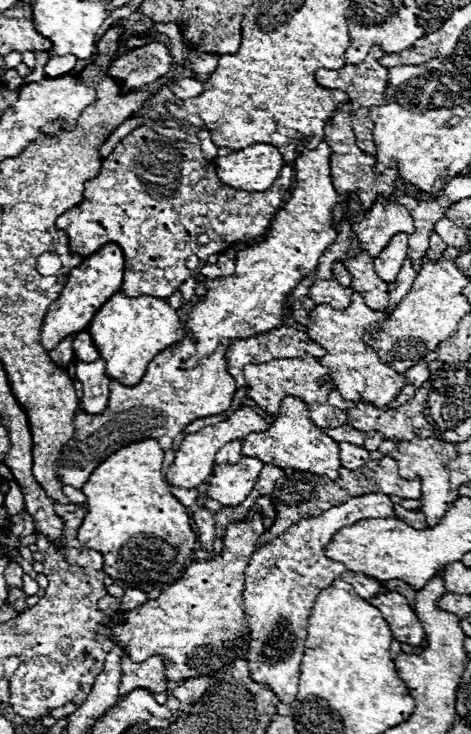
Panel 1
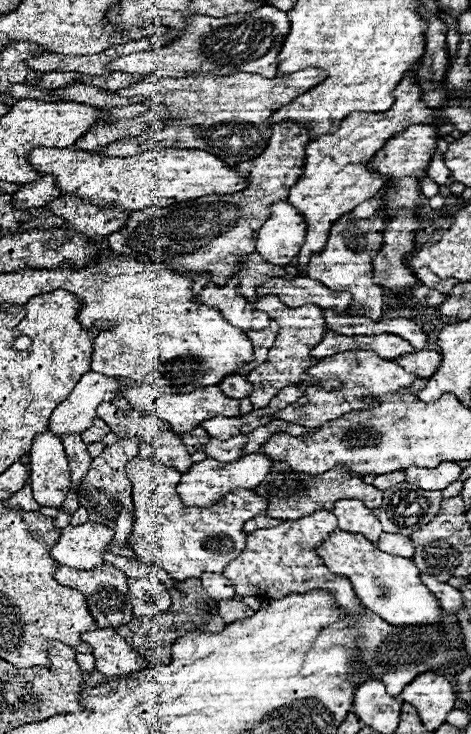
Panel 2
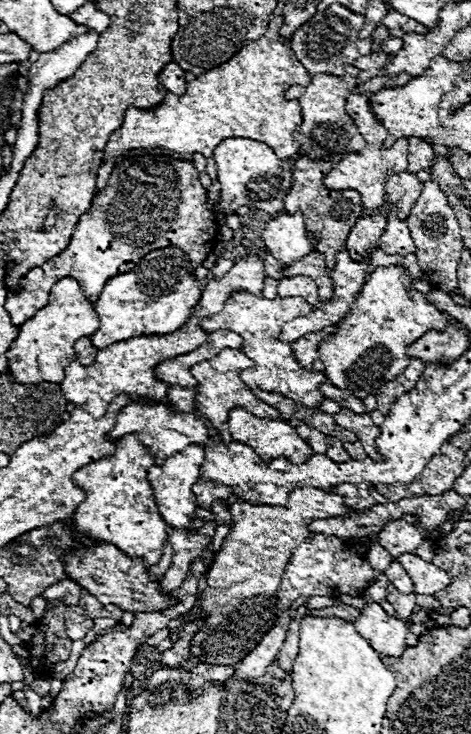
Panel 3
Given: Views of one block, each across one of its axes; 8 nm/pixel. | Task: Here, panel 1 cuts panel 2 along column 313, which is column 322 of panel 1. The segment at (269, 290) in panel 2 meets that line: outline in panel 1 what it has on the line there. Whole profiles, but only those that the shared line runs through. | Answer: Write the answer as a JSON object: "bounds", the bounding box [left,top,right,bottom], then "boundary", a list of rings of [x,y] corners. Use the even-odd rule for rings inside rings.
{"bounds":[308,280,352,308],"boundary":[[[316,280],[308,290],[308,298],[312,298],[316,304],[328,304],[332,308],[346,308],[352,294],[352,288],[346,288],[336,280]]]}

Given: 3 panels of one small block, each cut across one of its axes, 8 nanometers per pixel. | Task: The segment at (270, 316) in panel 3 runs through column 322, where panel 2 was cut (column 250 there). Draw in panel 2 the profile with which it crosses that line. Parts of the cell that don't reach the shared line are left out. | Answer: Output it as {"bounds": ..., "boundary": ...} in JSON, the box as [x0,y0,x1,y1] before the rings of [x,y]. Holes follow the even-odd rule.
{"bounds":[248,296,326,406],"boundary":[[[264,296],[256,302],[258,310],[264,310],[270,314],[272,320],[276,320],[280,324],[280,332],[276,336],[274,346],[268,352],[268,358],[264,364],[260,364],[258,368],[254,368],[248,374],[248,382],[254,384],[254,392],[250,394],[250,400],[254,406],[268,406],[268,402],[286,386],[298,384],[298,382],[309,382],[314,384],[315,378],[304,373],[310,366],[314,366],[318,360],[314,356],[310,356],[310,350],[320,342],[320,338],[324,338],[326,334],[326,320],[324,320],[324,312],[314,306],[300,306],[300,308],[288,308],[280,302],[278,296]],[[298,374],[303,374],[303,379],[298,378]]]}

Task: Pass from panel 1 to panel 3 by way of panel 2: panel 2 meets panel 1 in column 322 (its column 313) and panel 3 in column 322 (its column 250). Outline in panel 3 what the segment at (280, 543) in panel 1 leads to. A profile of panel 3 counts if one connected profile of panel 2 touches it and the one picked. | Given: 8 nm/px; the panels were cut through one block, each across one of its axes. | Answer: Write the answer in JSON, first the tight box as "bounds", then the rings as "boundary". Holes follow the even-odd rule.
{"bounds":[276,532,376,610],"boundary":[[[314,532],[292,552],[292,558],[288,560],[280,586],[276,590],[276,598],[280,610],[286,610],[294,600],[302,596],[304,598],[308,596],[336,598],[336,594],[360,596],[374,582],[376,582],[376,572],[370,566],[370,562],[366,562],[366,556],[358,554],[354,548],[350,548],[346,542],[342,542],[336,536]]]}

